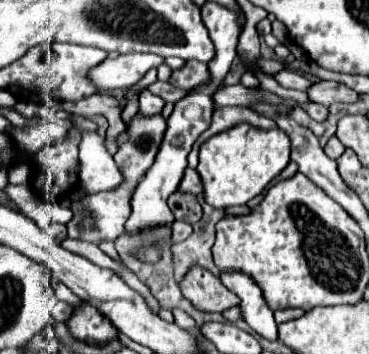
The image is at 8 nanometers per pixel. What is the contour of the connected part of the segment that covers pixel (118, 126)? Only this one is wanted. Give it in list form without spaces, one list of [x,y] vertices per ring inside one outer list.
[[[96,93],[90,97],[84,97],[76,103],[62,103],[62,107],[66,111],[70,111],[72,115],[84,115],[84,107],[90,107],[90,115],[104,115],[110,123],[108,133],[106,133],[106,147],[108,151],[114,155],[118,151],[114,139],[118,133],[124,131],[124,123],[120,119],[120,111],[122,111],[122,103],[110,95],[110,93]]]

